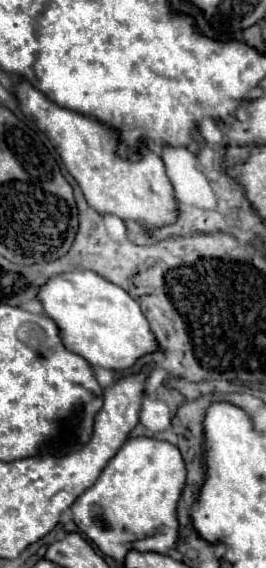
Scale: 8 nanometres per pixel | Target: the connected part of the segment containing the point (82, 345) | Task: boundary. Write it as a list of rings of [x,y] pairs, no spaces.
[[[70,271],[52,277],[52,281],[40,289],[40,303],[46,315],[60,325],[64,345],[94,367],[126,371],[134,367],[136,359],[162,351],[140,305],[122,287],[92,271]]]

